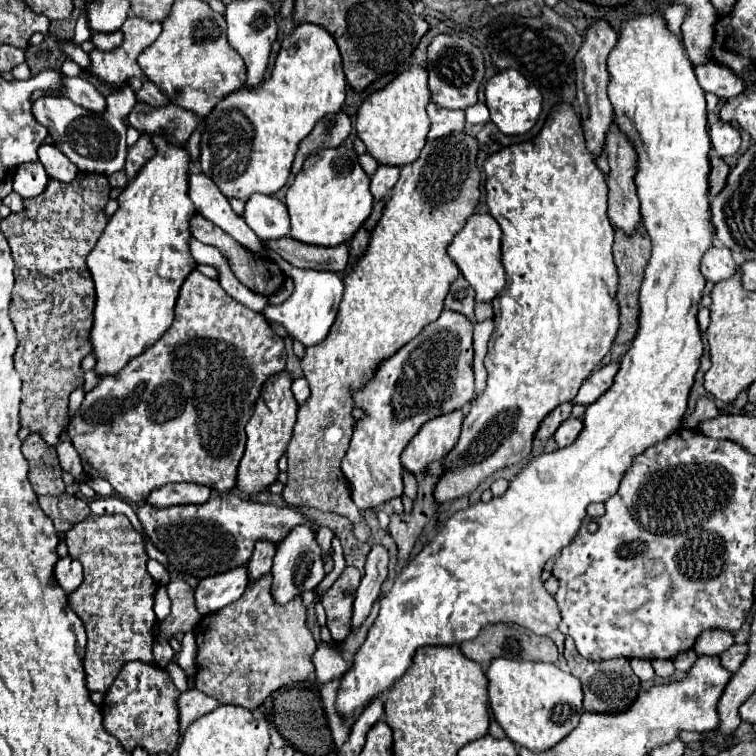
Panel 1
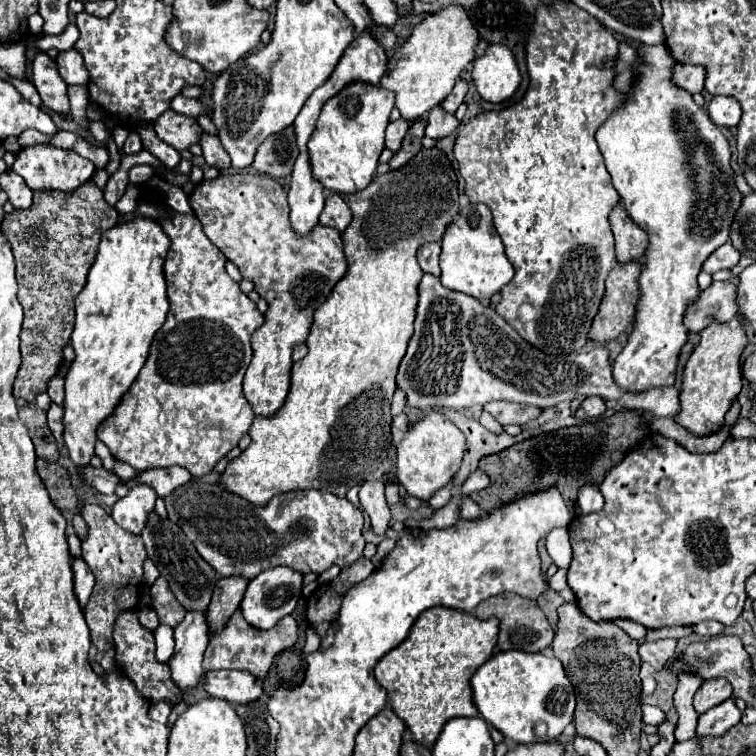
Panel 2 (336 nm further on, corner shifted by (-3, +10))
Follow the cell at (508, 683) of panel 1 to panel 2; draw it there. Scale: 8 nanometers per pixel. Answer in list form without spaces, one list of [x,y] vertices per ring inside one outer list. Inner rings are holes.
[[[509,650],[493,654],[471,678],[473,702],[485,722],[517,744],[551,742],[573,722],[575,692],[557,658]]]

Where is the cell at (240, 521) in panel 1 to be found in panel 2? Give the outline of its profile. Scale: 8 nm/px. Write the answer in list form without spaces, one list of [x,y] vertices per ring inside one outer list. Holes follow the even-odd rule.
[[[189,480],[187,484],[179,486],[165,498],[165,506],[169,512],[171,522],[179,524],[187,538],[195,542],[197,552],[209,562],[219,576],[241,576],[251,580],[259,572],[275,566],[289,566],[301,574],[321,574],[333,564],[339,568],[351,566],[355,560],[363,556],[365,538],[361,534],[363,528],[363,512],[357,510],[347,498],[337,498],[331,492],[319,490],[297,490],[277,494],[269,500],[267,506],[259,508],[251,502],[227,492],[219,484],[203,484],[197,480]]]

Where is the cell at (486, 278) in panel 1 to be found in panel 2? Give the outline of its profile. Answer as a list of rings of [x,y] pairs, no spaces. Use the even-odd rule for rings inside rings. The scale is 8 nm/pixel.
[[[467,204],[443,234],[441,242],[441,284],[449,290],[473,298],[491,298],[513,278],[513,266],[505,256],[503,242],[493,226],[493,216],[485,204]]]

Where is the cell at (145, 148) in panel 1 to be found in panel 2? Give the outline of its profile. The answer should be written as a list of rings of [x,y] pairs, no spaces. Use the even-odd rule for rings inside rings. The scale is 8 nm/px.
[[[175,110],[163,112],[163,116],[155,120],[153,130],[163,142],[173,146],[175,150],[187,150],[189,146],[199,142],[199,136],[203,134],[203,128],[199,126],[197,118],[183,116]]]

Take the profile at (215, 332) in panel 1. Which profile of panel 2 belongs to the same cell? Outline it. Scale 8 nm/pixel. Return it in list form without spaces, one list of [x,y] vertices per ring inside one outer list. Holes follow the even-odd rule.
[[[159,192],[149,196],[157,208],[165,210],[165,216],[157,218],[157,222],[171,240],[171,248],[167,250],[163,264],[171,306],[165,324],[155,334],[145,366],[115,412],[99,426],[97,438],[111,450],[115,460],[127,462],[139,472],[177,464],[187,468],[193,476],[203,476],[237,446],[253,424],[255,414],[243,394],[241,382],[251,360],[251,334],[265,318],[257,310],[257,304],[251,302],[249,296],[241,292],[239,284],[231,280],[225,270],[225,254],[209,242],[197,216],[193,212],[179,214],[171,210]]]

